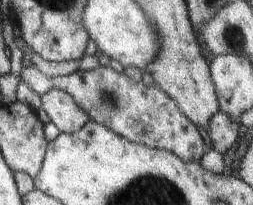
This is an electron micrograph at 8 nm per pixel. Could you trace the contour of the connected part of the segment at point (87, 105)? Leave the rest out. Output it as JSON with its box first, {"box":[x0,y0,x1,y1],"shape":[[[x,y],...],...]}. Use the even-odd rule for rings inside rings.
{"box":[20,61,208,163],"shape":[[[103,61],[101,66],[96,67],[94,71],[76,70],[70,75],[62,77],[48,77],[48,75],[44,75],[33,65],[21,69],[20,82],[27,84],[32,91],[38,93],[40,96],[52,88],[61,89],[76,101],[76,105],[90,117],[90,120],[96,121],[96,123],[100,123],[100,125],[104,125],[108,129],[112,129],[116,135],[120,135],[120,137],[123,137],[126,141],[130,141],[130,143],[142,144],[150,147],[150,149],[162,149],[173,153],[184,163],[188,163],[188,161],[200,161],[208,150],[204,144],[202,135],[200,135],[200,131],[196,128],[197,125],[194,125],[192,121],[184,117],[180,108],[176,107],[176,103],[162,89],[158,89],[154,84],[144,85],[141,81],[132,81],[124,72],[118,73],[118,71],[114,71],[105,61]]]}

